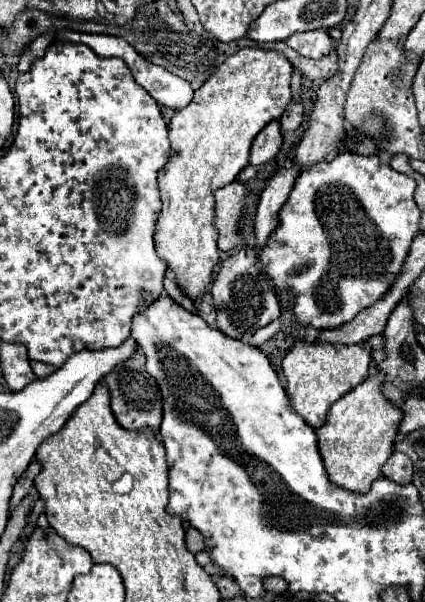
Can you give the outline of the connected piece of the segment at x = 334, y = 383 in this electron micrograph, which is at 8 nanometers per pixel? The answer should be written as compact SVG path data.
M298 341L292 351L282 359L282 371L286 375L286 393L290 407L304 417L310 427L322 427L326 423L328 409L368 375L370 349L358 345L324 345Z

